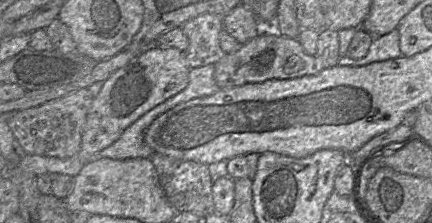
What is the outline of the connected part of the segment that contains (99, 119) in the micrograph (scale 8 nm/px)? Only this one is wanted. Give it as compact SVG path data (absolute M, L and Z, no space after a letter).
M155 46L148 49L116 70L103 82L100 92L94 97L89 108L81 146L75 155L58 158L24 153L18 167L35 177L45 173L75 177L97 153L114 143L139 117L185 89L189 82L190 69L184 52L176 48Z

